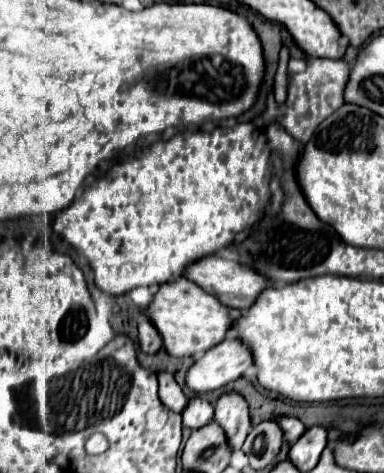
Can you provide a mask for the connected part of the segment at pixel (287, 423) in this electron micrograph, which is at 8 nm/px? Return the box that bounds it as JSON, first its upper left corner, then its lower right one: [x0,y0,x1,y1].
[279,416,307,444]

